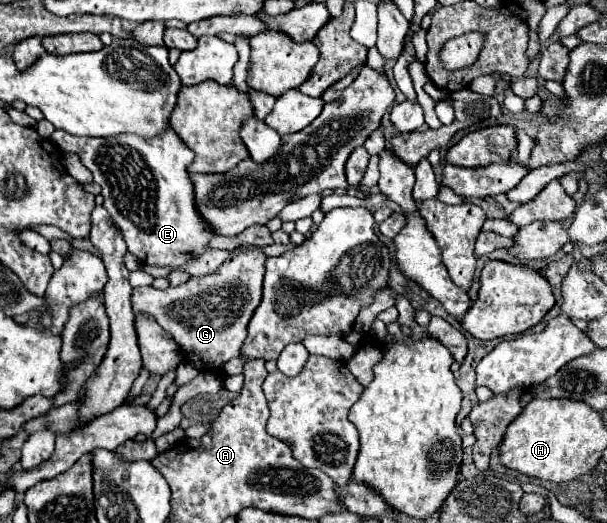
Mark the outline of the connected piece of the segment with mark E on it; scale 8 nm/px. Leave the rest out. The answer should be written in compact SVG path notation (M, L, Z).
M167 128L163 136L153 138L131 134L77 138L55 130L51 142L63 152L77 152L81 162L93 172L93 180L103 188L103 208L109 212L119 232L123 232L127 250L139 260L151 266L179 268L207 250L215 234L195 208L193 184L187 172L187 166L193 162L193 152L171 128Z

